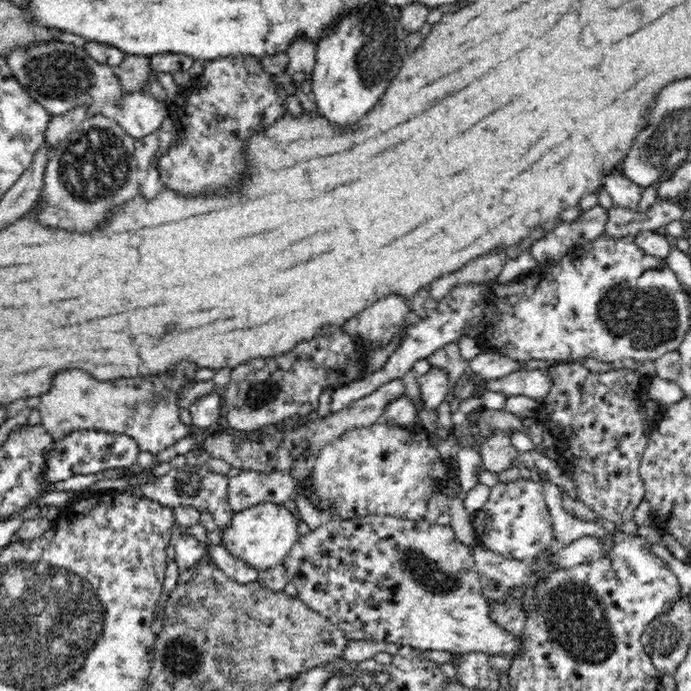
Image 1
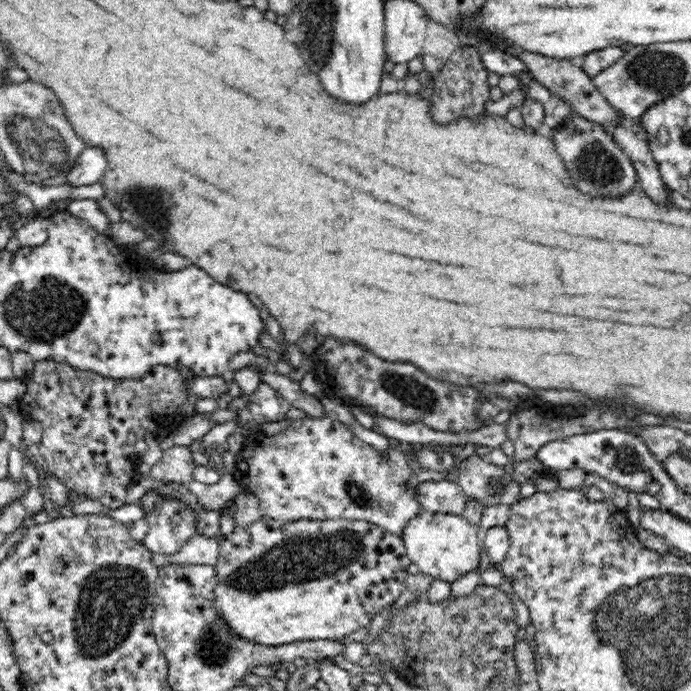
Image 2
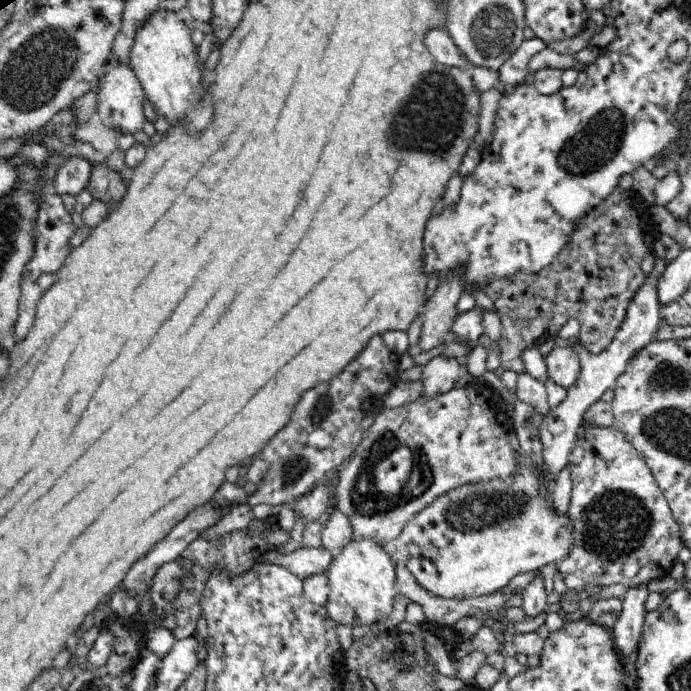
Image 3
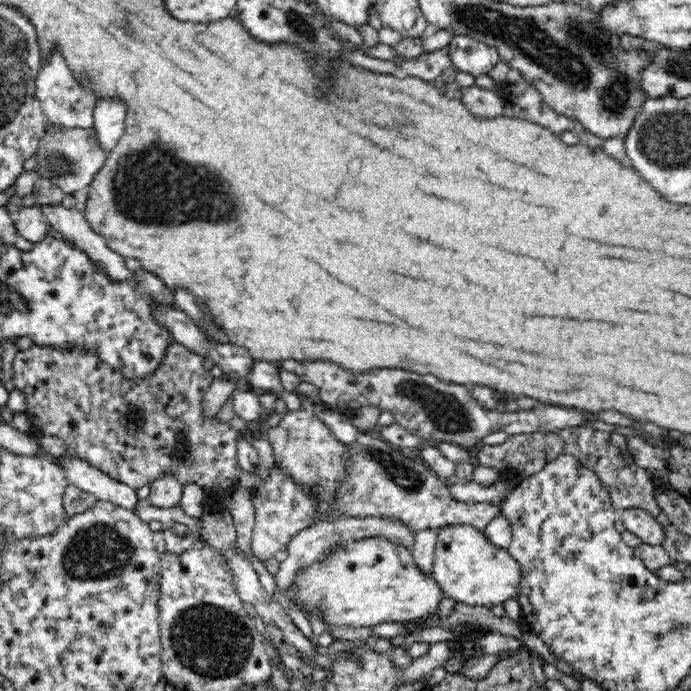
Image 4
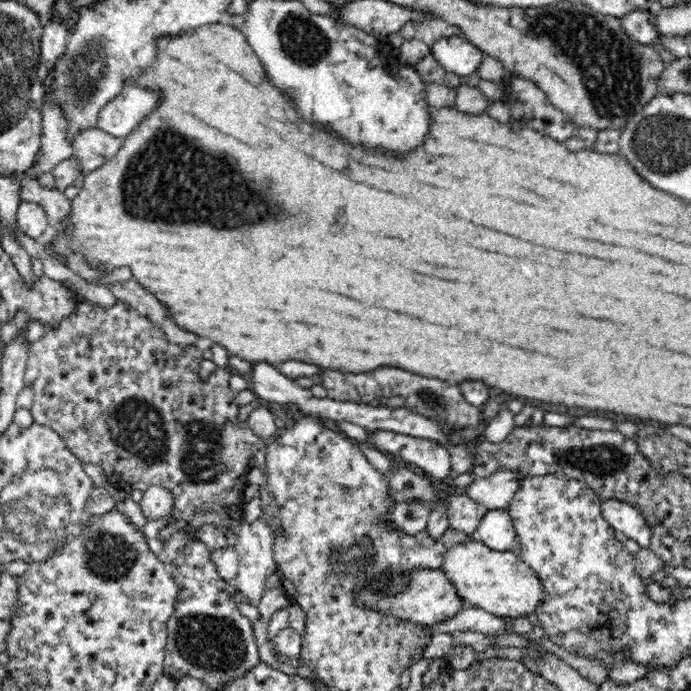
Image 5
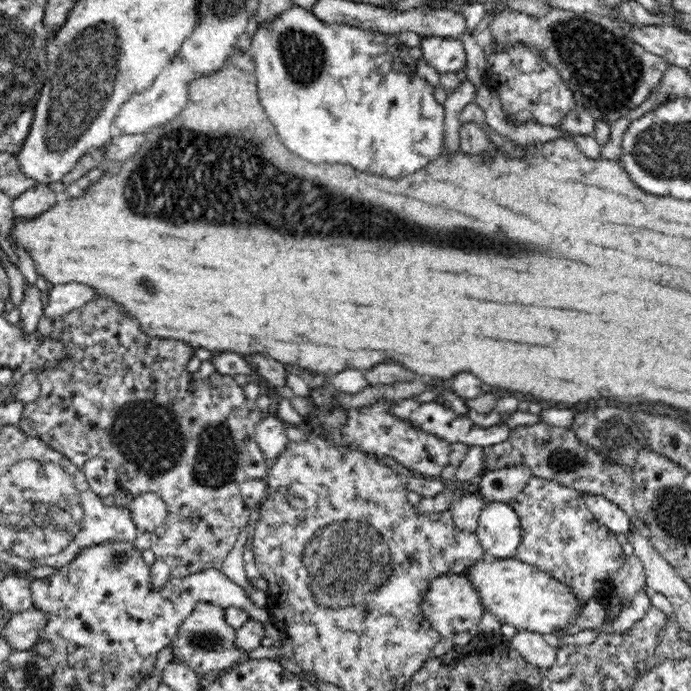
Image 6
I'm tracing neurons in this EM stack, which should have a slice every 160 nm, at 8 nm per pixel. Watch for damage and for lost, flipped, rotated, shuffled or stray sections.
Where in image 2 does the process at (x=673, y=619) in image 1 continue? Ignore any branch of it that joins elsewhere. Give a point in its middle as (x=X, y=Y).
(x=10, y=680)

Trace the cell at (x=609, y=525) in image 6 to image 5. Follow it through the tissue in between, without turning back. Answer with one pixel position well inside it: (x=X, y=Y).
(x=629, y=520)

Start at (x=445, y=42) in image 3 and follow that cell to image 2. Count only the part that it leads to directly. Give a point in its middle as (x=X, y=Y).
(x=92, y=164)

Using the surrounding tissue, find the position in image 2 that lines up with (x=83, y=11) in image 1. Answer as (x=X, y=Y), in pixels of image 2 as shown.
(x=614, y=16)

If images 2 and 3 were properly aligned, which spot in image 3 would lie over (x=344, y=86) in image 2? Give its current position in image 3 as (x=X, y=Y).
(x=208, y=125)

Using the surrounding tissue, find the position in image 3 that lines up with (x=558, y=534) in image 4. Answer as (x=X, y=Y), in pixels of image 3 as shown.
(x=265, y=618)

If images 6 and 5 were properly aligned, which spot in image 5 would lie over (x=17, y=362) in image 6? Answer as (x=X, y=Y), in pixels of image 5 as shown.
(x=17, y=362)

